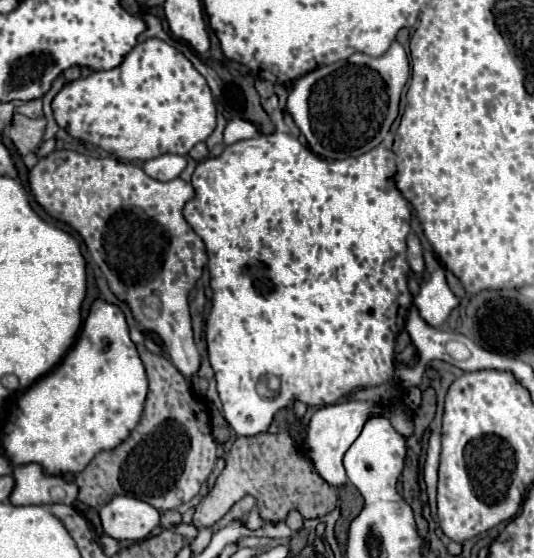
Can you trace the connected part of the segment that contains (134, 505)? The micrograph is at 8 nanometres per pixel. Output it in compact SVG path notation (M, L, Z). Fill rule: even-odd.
M127 495L111 499L101 507L99 515L105 533L119 541L143 541L159 525L159 511L155 507Z

